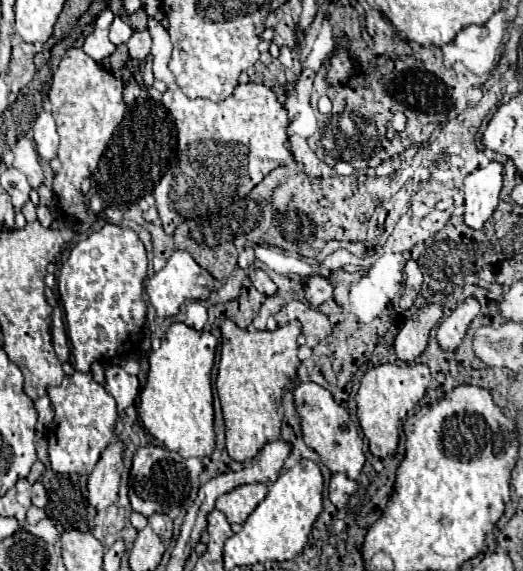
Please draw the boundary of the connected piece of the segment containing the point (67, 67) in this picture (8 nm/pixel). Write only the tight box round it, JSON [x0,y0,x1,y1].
[48,48,126,220]

